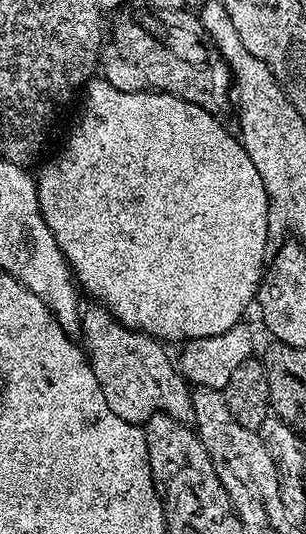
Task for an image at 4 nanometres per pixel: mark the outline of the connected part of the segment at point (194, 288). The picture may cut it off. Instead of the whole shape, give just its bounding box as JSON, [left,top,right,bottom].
[35,78,269,342]

